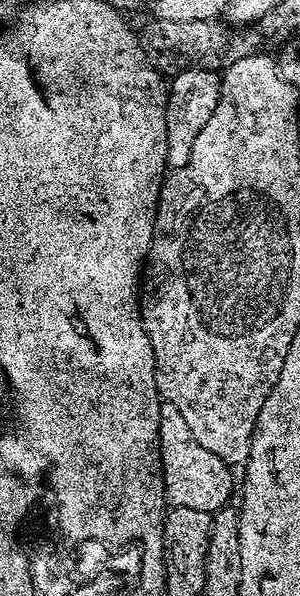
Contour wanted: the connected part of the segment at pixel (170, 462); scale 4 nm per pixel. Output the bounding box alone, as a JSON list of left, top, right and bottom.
[158,402,234,513]

